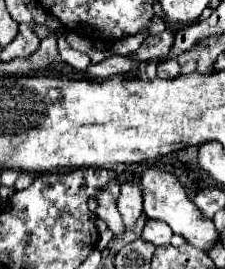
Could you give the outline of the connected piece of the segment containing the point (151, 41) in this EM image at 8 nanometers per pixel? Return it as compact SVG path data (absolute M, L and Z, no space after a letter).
M165 29L161 35L145 37L143 45L133 53L135 61L139 61L139 59L163 59L163 55L167 55L167 51L171 49L173 35L175 35L173 31Z

